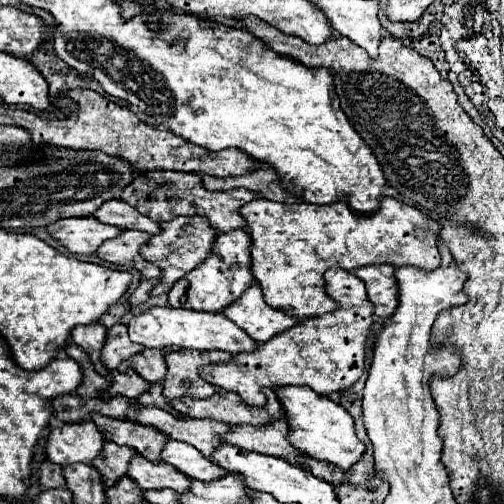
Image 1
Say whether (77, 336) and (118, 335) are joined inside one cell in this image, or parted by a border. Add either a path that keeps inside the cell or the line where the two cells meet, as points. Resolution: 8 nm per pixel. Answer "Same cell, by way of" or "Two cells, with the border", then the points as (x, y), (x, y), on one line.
Two cells, with the border (109, 330), (107, 334), (106, 344), (104, 345), (104, 348), (101, 352), (101, 358), (104, 362), (104, 365), (107, 365), (108, 369), (111, 370)

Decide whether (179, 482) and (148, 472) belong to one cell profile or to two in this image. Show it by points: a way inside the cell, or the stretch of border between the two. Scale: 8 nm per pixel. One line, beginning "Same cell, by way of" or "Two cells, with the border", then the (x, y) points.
Same cell, by way of (165, 472)

